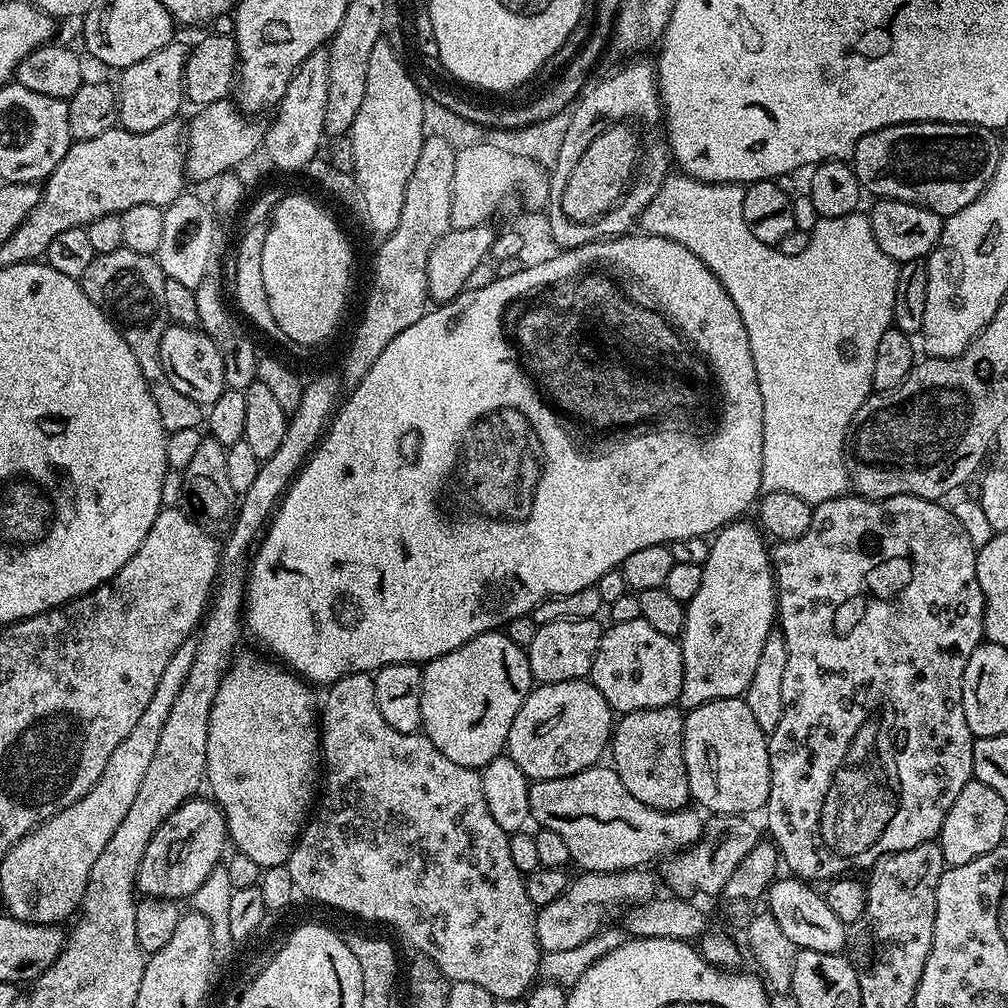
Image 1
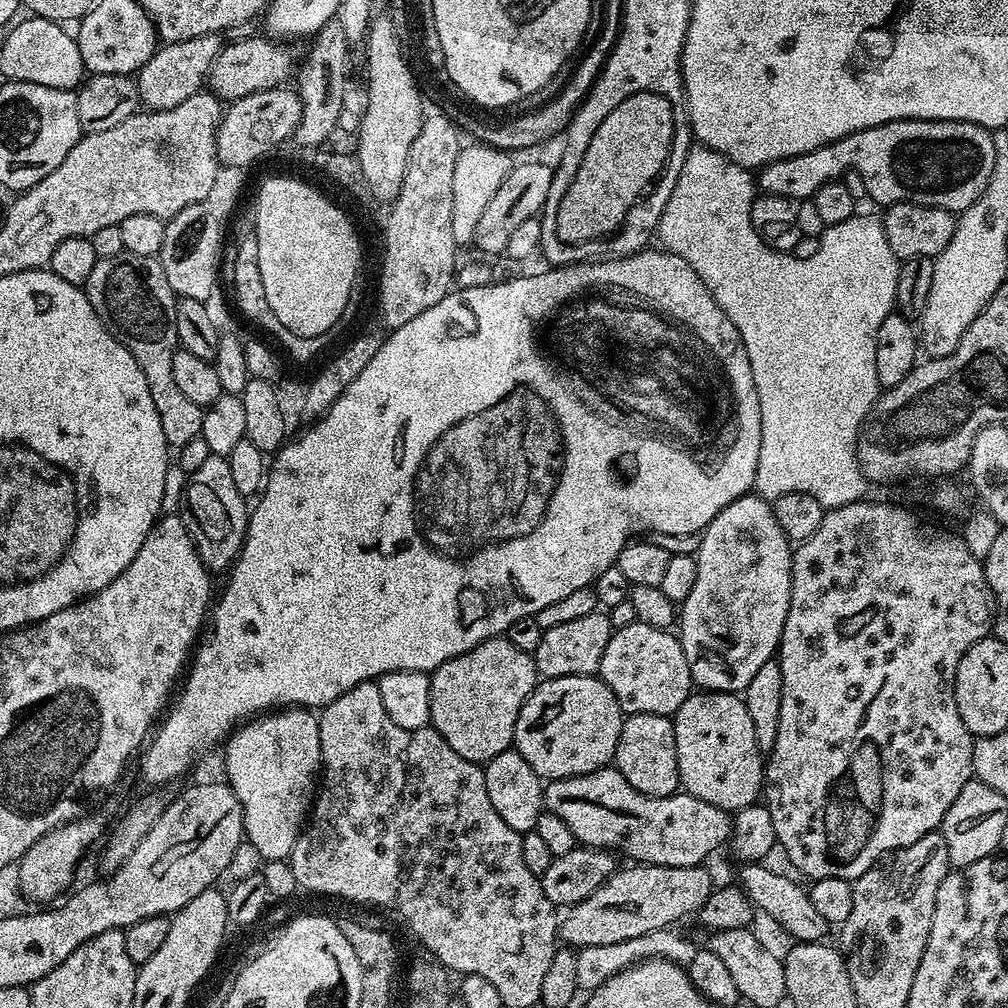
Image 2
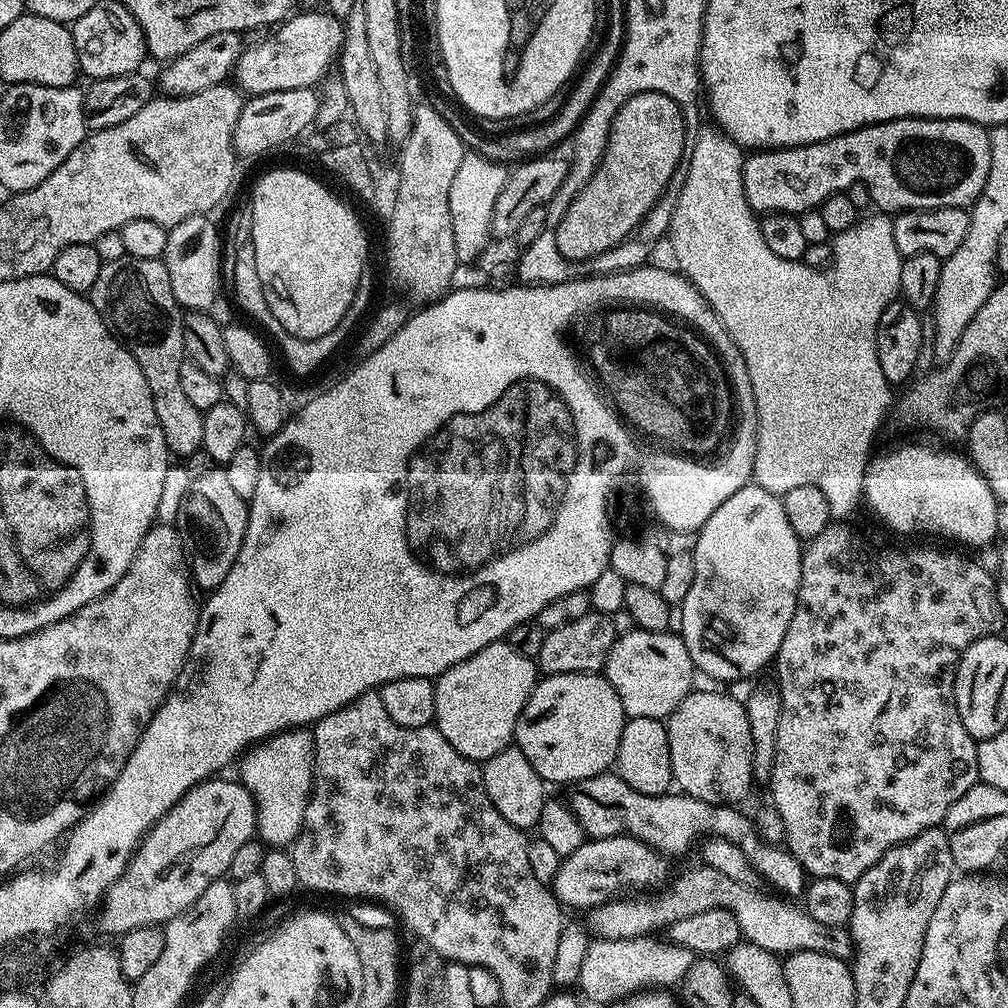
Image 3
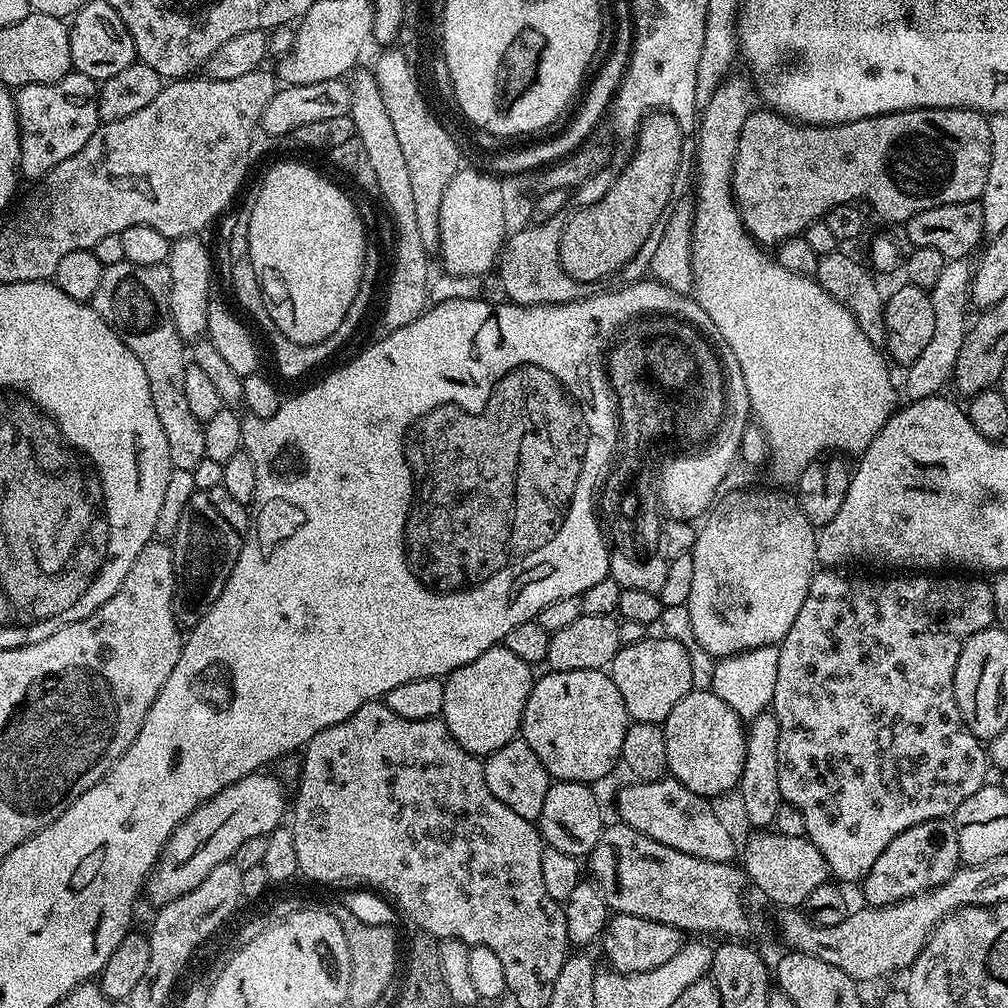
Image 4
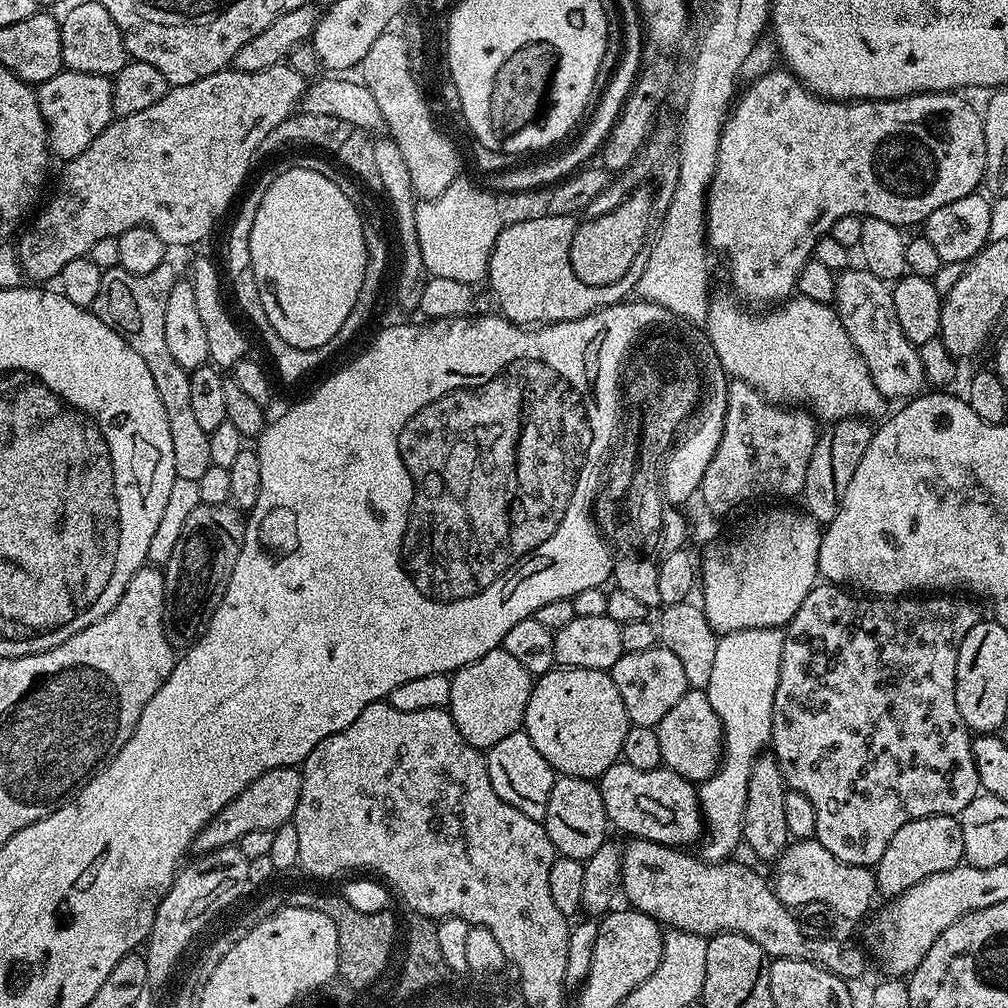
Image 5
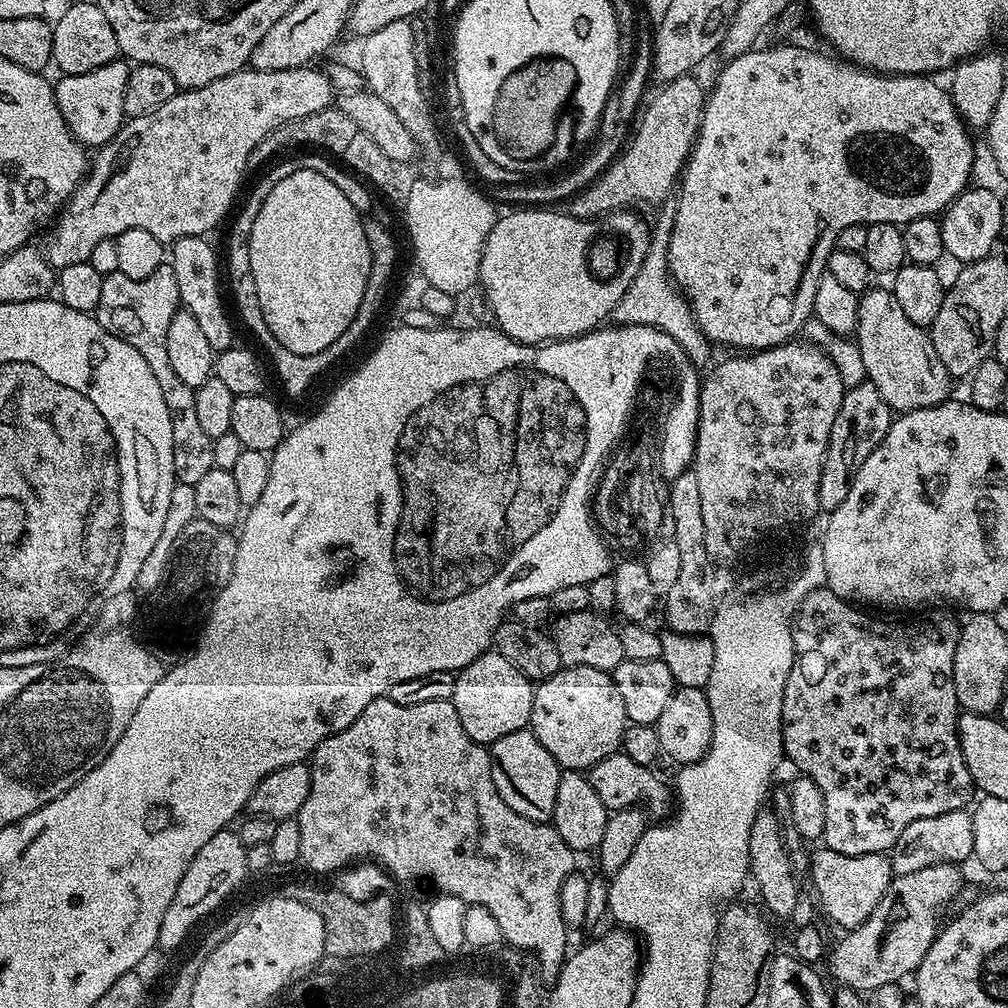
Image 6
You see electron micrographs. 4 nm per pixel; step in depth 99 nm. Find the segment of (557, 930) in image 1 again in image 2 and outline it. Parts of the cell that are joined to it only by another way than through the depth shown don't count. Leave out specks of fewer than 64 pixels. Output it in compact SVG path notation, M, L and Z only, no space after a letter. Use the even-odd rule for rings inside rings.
M636 862L628 867L632 868L621 867L613 872L610 879L602 882L602 886L598 886L598 890L590 894L590 898L571 905L565 911L568 912L565 916L563 913L558 924L558 936L565 945L576 950L590 946L610 946L614 942L626 942L626 938L638 938L650 930L672 928L683 916L688 916L691 912L692 915L699 913L700 907L707 902L708 896L714 891L712 876L704 866L675 868Z

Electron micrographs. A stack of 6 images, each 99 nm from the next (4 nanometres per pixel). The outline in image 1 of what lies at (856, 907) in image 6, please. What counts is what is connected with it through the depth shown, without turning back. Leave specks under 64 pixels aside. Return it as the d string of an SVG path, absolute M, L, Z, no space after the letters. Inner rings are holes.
M611 766L587 768L566 778L537 780L529 783L528 789L531 823L536 823L536 826L546 830L554 830L554 834L558 834L566 842L571 863L577 864L584 872L626 872L629 868L643 869L651 860L659 861L696 844L704 834L706 820L703 815L699 816L699 811L692 812L691 807L686 807L679 808L676 812L663 812L646 806L646 802L638 802L638 798L634 798L634 794L630 794L630 790L622 786L622 778L618 778L616 769Z

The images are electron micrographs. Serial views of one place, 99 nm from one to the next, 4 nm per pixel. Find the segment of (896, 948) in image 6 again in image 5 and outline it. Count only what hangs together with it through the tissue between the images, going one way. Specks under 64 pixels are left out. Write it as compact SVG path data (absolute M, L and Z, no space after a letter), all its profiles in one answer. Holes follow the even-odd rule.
M629 839L623 845L624 872L622 875L622 896L629 905L638 912L646 913L654 918L662 926L672 930L689 932L695 936L711 938L720 932L737 932L750 942L758 942L762 950L772 960L782 958L794 958L799 960L807 957L815 964L821 964L826 970L830 970L835 976L855 982L864 972L864 952L856 944L843 944L840 940L828 940L829 938L808 939L800 928L797 913L784 904L776 896L776 889L768 884L748 864L739 864L736 858L729 858L719 862L705 860L699 855L691 856L691 851L681 850L676 846L655 844L652 840Z

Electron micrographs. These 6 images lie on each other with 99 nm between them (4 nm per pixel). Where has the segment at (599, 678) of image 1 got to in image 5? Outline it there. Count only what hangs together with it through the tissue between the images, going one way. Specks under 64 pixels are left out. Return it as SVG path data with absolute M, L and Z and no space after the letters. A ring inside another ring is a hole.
M663 646L624 653L614 662L610 675L614 686L618 686L618 694L622 694L622 706L626 706L629 721L638 728L655 728L670 714L678 698L690 690L681 659Z

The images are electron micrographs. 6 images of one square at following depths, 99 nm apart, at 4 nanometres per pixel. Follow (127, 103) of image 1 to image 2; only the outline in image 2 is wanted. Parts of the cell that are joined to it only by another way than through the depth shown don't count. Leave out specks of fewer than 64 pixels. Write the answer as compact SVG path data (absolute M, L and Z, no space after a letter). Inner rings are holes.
M219 32L198 34L198 38L186 38L186 42L161 43L156 53L134 76L141 105L145 109L157 112L170 110L170 106L178 106L178 102L186 102L186 98L205 87L208 72L214 66L221 49L222 36Z

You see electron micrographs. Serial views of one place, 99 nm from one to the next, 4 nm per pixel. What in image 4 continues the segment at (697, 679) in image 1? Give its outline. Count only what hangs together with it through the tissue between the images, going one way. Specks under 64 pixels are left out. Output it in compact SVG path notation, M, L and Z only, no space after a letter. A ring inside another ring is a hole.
M732 492L723 496L707 513L705 524L699 525L696 533L696 544L691 550L694 583L687 603L695 647L708 651L715 658L736 656L767 644L779 645L790 626L794 626L802 602L806 602L808 587L817 567L818 532L806 514L802 514L795 499L788 497L787 500L780 492Z

